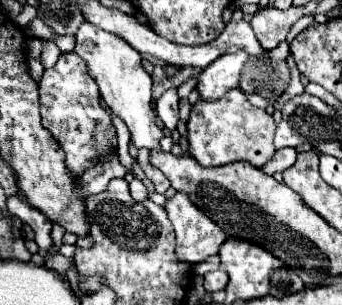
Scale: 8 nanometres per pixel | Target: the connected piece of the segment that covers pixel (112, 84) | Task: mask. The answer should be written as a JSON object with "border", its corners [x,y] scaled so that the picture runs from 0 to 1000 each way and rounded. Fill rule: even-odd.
{"border":[[[237,82],[225,95],[225,154],[219,174],[254,200],[266,252],[284,266],[301,331],[330,357],[342,384],[365,397],[383,436],[383,469],[412,489],[471,489],[465,462],[477,449],[477,430],[453,410],[447,357],[442,357],[442,246],[412,213],[412,180],[365,148],[354,121],[330,121],[325,108],[307,108],[301,95],[284,95],[278,82]]]}

